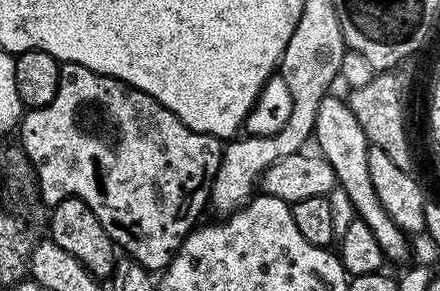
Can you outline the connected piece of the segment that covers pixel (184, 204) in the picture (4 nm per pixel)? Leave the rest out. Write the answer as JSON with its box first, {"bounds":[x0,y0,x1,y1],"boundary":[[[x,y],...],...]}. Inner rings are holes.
{"bounds":[17,62,224,272],"boundary":[[[76,62],[62,63],[59,71],[61,72],[61,84],[57,88],[57,96],[53,96],[53,100],[49,100],[49,104],[45,104],[45,108],[27,110],[17,126],[17,135],[19,134],[20,140],[23,141],[21,149],[27,155],[27,159],[31,161],[32,168],[35,169],[35,180],[39,183],[40,198],[48,207],[55,206],[66,198],[80,198],[82,202],[89,204],[89,208],[93,208],[97,220],[101,220],[101,228],[105,228],[105,232],[109,232],[116,247],[126,257],[137,260],[137,264],[141,264],[146,270],[152,272],[166,270],[187,235],[195,229],[200,221],[199,213],[202,212],[203,206],[205,210],[208,205],[211,197],[211,185],[223,159],[224,143],[212,134],[202,134],[189,128],[176,114],[169,112],[169,108],[165,108],[160,102],[154,102],[145,92],[134,90],[133,87],[121,80],[111,78],[107,74],[99,74]]]}

